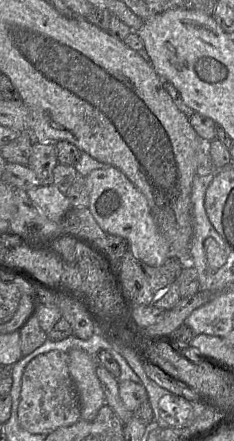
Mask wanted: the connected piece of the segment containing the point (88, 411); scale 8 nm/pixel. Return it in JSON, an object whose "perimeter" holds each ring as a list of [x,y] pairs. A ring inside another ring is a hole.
{"perimeter":[[[71,349],[68,352],[68,366],[80,400],[81,419],[92,421],[100,408],[104,406],[105,395],[96,374],[98,360],[82,349]]]}

